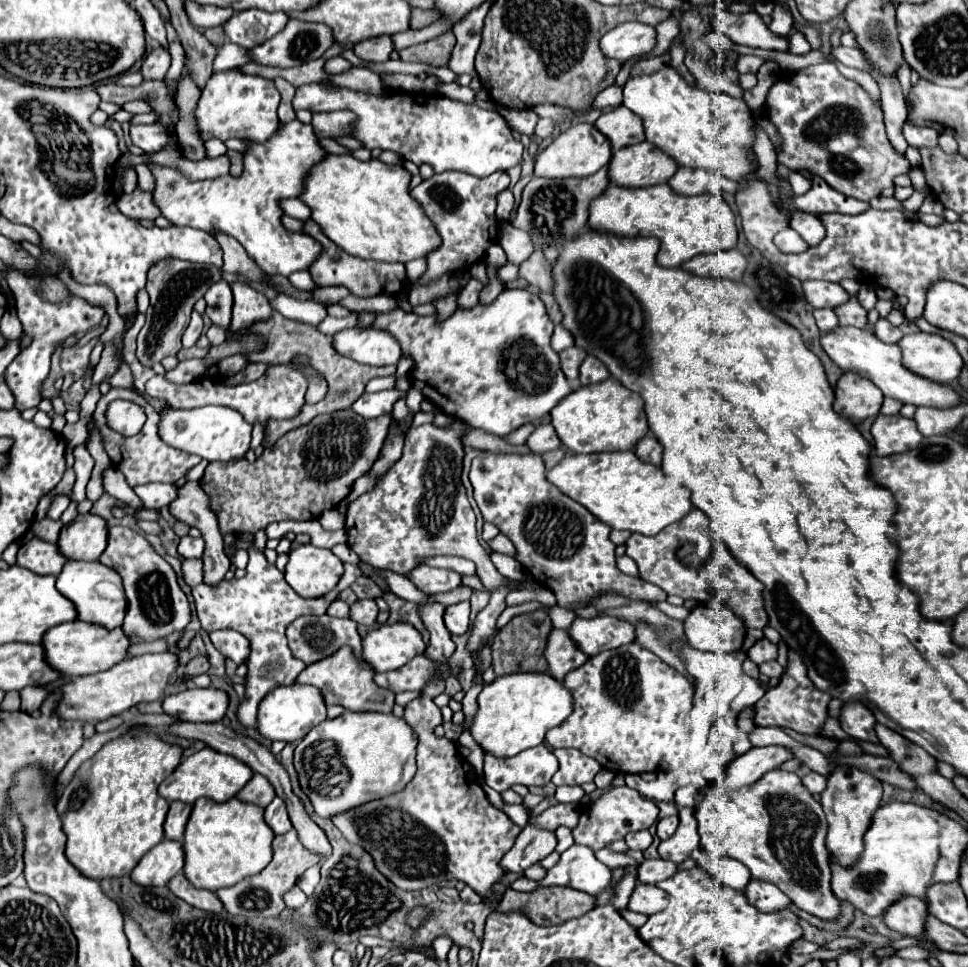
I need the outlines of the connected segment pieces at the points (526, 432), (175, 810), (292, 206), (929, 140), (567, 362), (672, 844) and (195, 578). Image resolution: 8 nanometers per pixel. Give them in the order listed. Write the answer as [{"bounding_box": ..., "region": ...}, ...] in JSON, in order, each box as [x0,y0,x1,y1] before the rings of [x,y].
[{"bounding_box":[508,423,535,445],"region":[[[528,423],[520,428],[513,431],[509,436],[508,440],[513,445],[522,445],[525,444],[528,437],[535,430],[535,426],[533,423]]]},{"bounding_box":[165,801,191,841],"region":[[[173,801],[165,819],[165,839],[183,841],[183,831],[189,815],[191,815],[191,805],[181,805],[179,801]]]},{"bounding_box":[281,199,311,221],"region":[[[285,199],[281,201],[281,207],[285,211],[285,215],[289,217],[295,217],[295,219],[301,219],[301,221],[307,221],[311,217],[311,207],[307,207],[303,201],[299,199]]]},{"bounding_box":[903,123,939,147],"region":[[[905,123],[903,127],[903,135],[907,139],[909,145],[913,147],[937,147],[937,137],[939,133],[935,129],[929,129],[929,127],[913,127],[909,123]]]},{"bounding_box":[559,347,587,389],"region":[[[569,347],[569,349],[561,351],[559,357],[561,357],[561,369],[563,369],[563,373],[565,373],[569,385],[571,385],[573,389],[579,389],[579,387],[581,387],[579,367],[581,367],[583,359],[587,357],[585,349],[581,349],[581,347]]]},{"bounding_box":[659,807,699,863],"region":[[[679,807],[679,831],[667,841],[661,841],[659,845],[659,855],[663,859],[671,859],[675,863],[681,863],[691,855],[693,849],[699,847],[699,833],[697,833],[697,819],[691,809],[681,809]]]},{"bounding_box":[183,559,203,587],"region":[[[183,559],[183,577],[189,587],[203,582],[203,562],[201,559]]]}]

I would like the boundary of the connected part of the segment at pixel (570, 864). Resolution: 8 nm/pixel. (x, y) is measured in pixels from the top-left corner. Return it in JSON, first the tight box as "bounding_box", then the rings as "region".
{"bounding_box":[511,845,613,893],"region":[[[571,845],[555,867],[551,867],[543,881],[531,881],[521,875],[511,887],[517,891],[533,891],[539,885],[565,885],[585,893],[603,893],[613,879],[613,871],[595,859],[593,851],[585,845]]]}

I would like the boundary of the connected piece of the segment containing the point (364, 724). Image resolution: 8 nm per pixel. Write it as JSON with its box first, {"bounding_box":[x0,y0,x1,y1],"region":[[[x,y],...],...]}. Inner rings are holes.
{"bounding_box":[295,711,417,819],"region":[[[345,711],[343,715],[335,717],[335,719],[325,719],[321,725],[313,727],[309,735],[303,737],[303,741],[295,747],[295,769],[299,773],[299,783],[303,787],[303,791],[309,795],[311,803],[313,803],[313,809],[319,817],[323,819],[333,819],[335,815],[339,813],[345,813],[345,811],[351,811],[359,805],[365,805],[369,801],[375,801],[375,799],[383,799],[383,797],[389,797],[389,795],[395,795],[399,791],[403,791],[413,775],[415,775],[415,747],[417,747],[417,737],[413,733],[413,729],[407,725],[407,721],[403,718],[397,718],[395,715],[383,715],[383,713],[349,713]],[[319,741],[327,741],[329,743],[335,743],[337,751],[341,753],[339,757],[343,759],[345,767],[347,767],[349,773],[351,773],[351,781],[349,785],[345,787],[345,793],[341,793],[341,797],[337,797],[337,801],[333,801],[331,797],[317,797],[317,795],[311,795],[311,793],[317,793],[311,789],[311,779],[307,775],[307,757],[305,757],[305,751],[311,749],[315,743]]]}

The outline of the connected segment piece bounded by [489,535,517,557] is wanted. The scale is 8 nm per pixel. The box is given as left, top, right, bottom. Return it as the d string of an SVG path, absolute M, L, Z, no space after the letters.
M497 535L491 543L489 543L489 547L491 547L491 551L499 551L499 553L505 553L505 555L509 555L509 557L515 557L515 547L513 547L513 543L509 541L509 539L505 539L505 535Z

